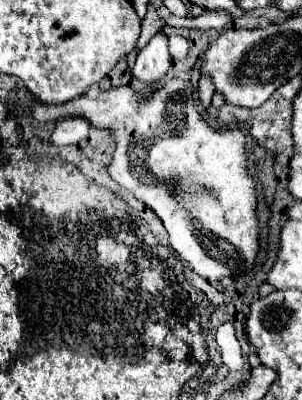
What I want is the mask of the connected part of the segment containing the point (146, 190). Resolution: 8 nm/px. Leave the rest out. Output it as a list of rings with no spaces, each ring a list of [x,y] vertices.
[[[177,78],[169,80],[165,88],[151,94],[149,100],[141,100],[137,92],[129,86],[105,90],[91,98],[81,94],[63,104],[47,104],[41,100],[29,102],[33,118],[39,122],[59,120],[59,118],[85,118],[91,126],[107,128],[117,138],[117,154],[109,166],[111,178],[123,188],[131,190],[137,200],[149,206],[157,218],[163,222],[171,248],[207,280],[215,282],[225,276],[237,278],[255,268],[255,258],[259,250],[259,226],[255,216],[255,180],[247,172],[245,158],[245,134],[235,130],[213,130],[207,120],[197,110],[193,98],[193,88],[189,82]]]

